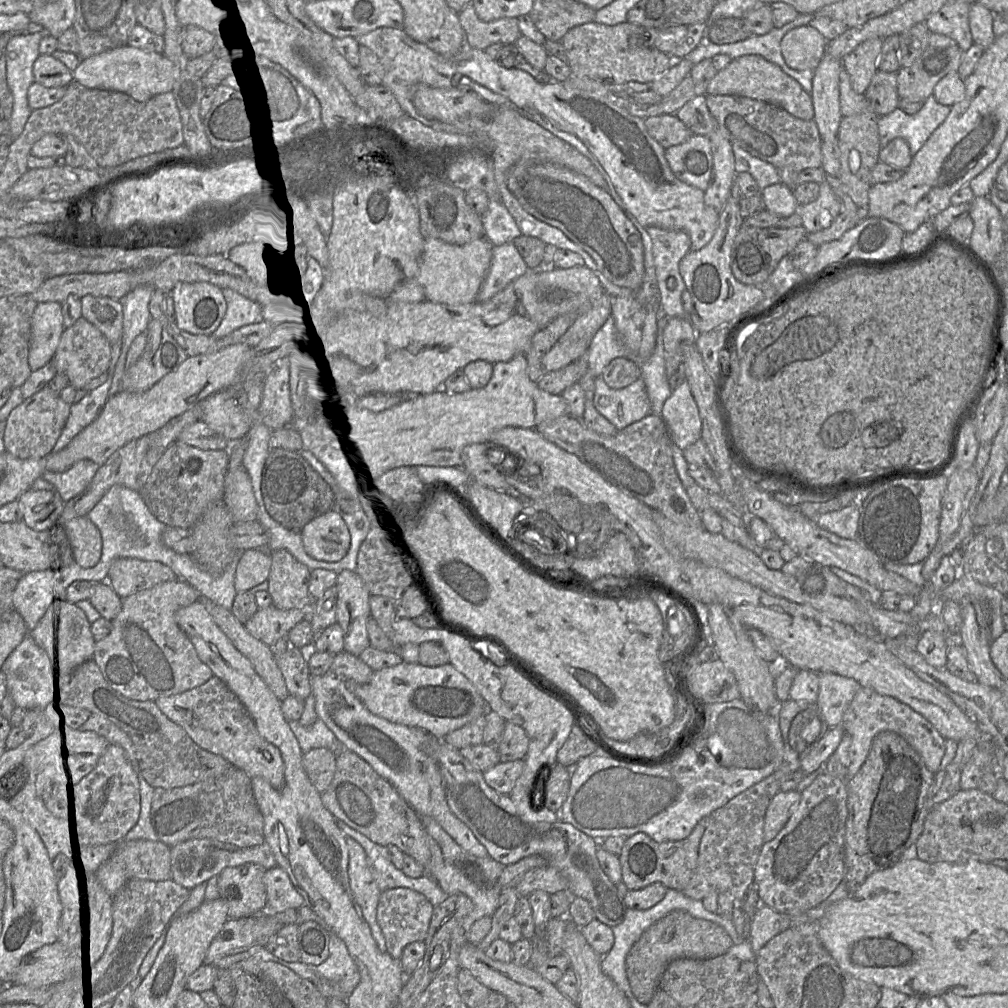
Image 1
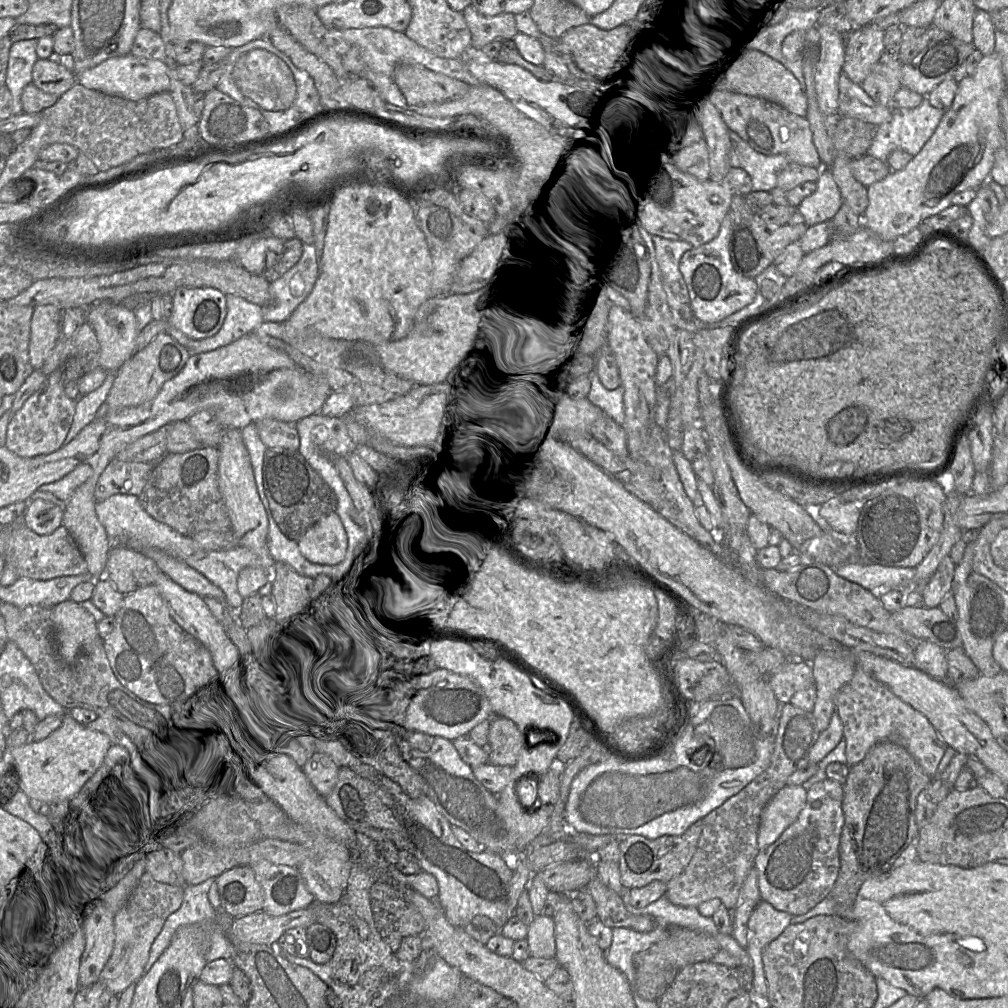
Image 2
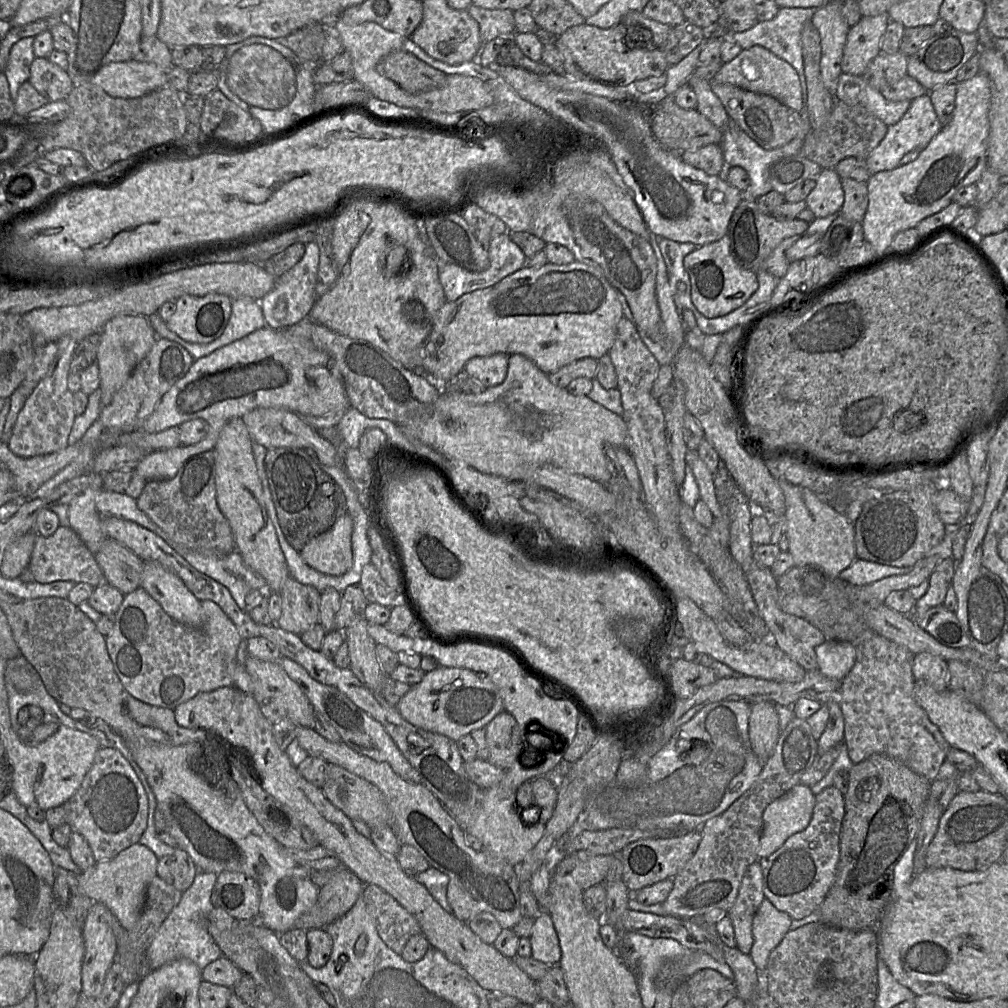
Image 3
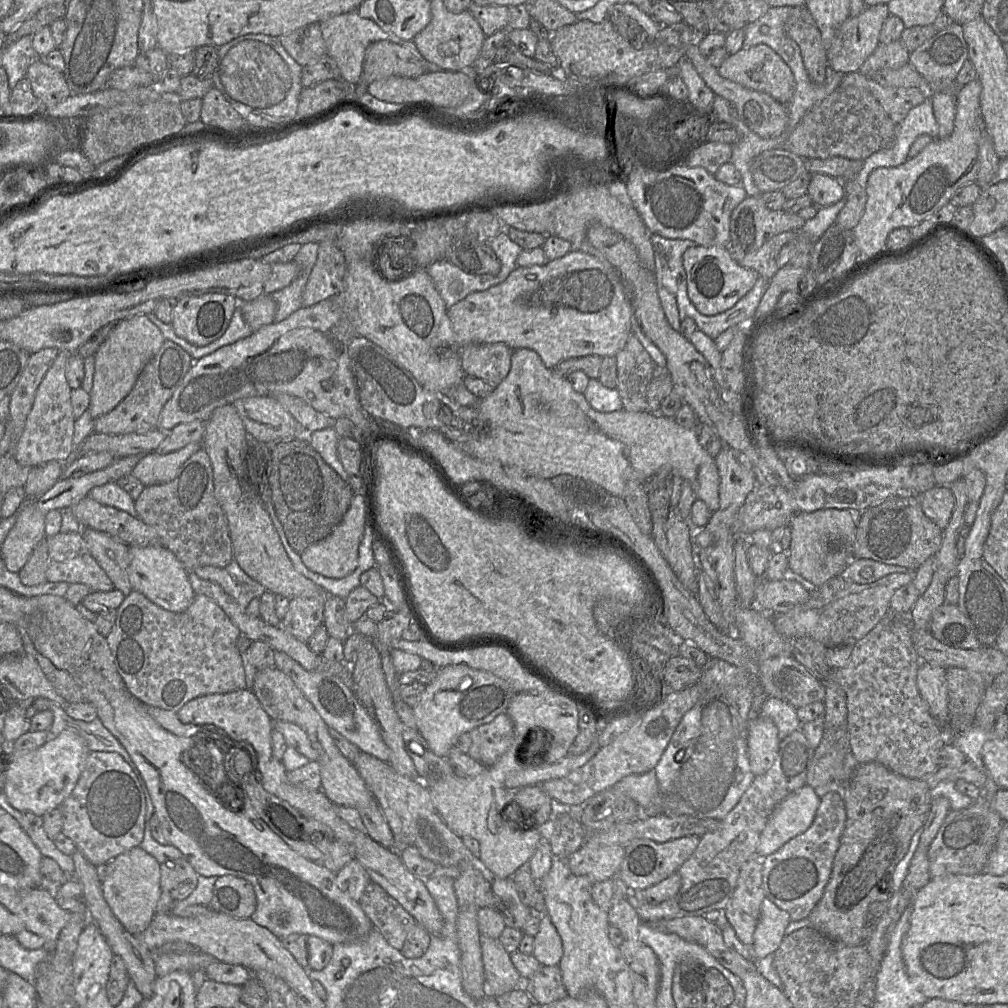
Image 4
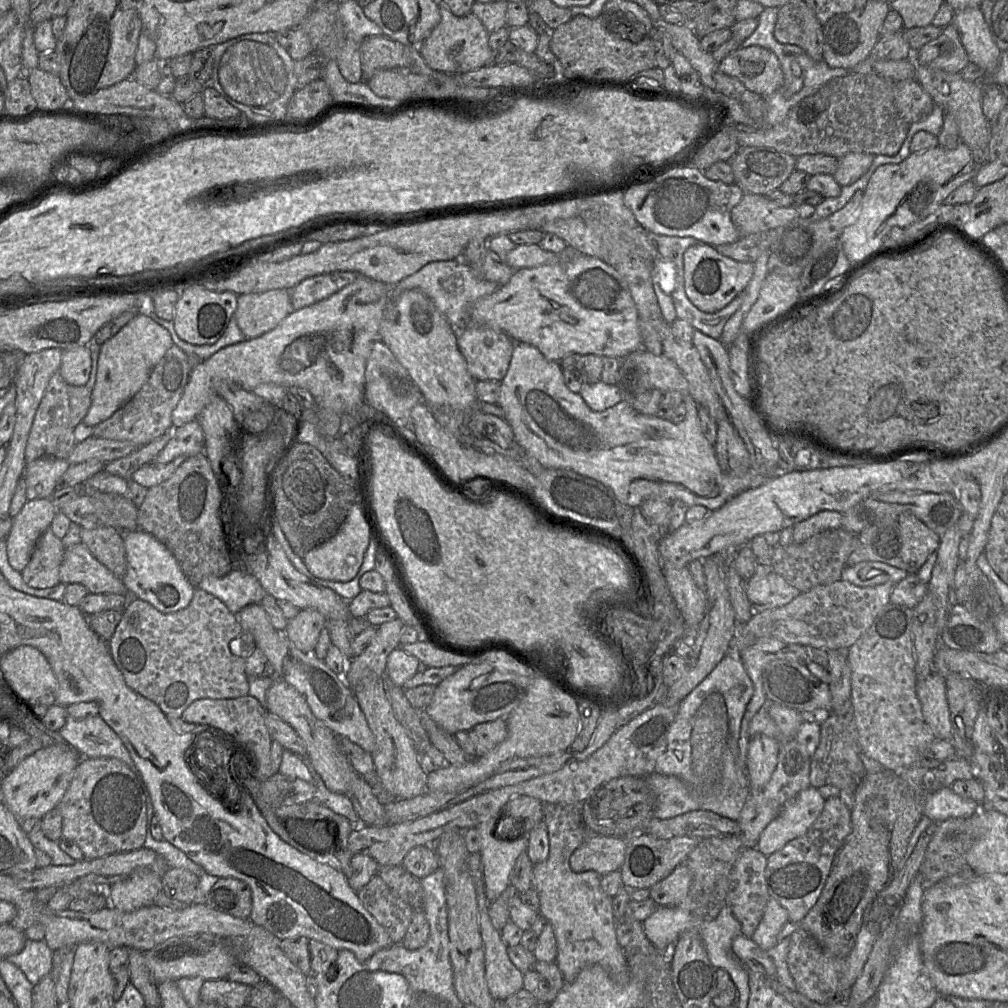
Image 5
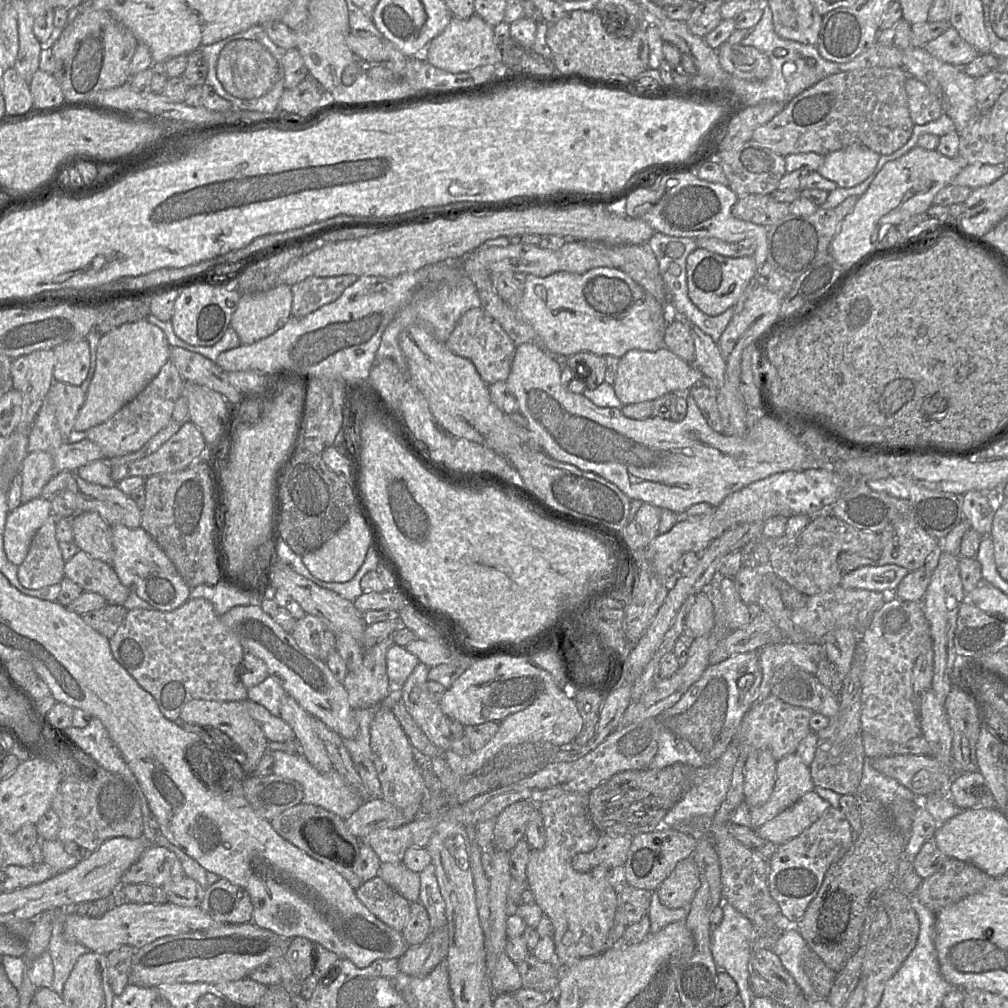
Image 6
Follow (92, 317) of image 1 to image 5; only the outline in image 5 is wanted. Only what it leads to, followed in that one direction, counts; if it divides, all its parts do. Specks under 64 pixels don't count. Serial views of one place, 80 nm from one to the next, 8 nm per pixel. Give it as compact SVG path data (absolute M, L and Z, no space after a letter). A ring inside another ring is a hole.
M138 313L113 337L105 341L100 346L96 381L91 390L91 405L83 423L95 427L130 401L147 382L152 369L173 345L168 330L142 313Z

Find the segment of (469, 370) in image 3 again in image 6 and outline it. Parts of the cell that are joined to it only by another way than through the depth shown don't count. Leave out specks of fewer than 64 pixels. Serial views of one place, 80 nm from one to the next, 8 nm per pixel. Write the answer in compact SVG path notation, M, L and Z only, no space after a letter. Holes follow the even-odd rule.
M482 307L463 314L445 343L452 353L470 360L486 384L507 380L516 346L500 324Z

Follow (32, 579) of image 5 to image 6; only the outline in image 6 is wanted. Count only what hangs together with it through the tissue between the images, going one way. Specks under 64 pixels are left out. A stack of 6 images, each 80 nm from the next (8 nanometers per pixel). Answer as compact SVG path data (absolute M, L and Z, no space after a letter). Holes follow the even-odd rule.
M51 514L35 533L28 554L18 566L22 586L38 590L60 584L64 578L65 562L56 538L56 524L62 517Z

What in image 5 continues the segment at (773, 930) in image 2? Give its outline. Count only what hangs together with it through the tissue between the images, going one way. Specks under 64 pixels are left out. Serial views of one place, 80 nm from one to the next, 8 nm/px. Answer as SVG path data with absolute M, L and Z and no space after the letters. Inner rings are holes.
M769 898L764 915L751 940L762 950L769 951L778 941L778 934L789 921L788 912L776 900Z

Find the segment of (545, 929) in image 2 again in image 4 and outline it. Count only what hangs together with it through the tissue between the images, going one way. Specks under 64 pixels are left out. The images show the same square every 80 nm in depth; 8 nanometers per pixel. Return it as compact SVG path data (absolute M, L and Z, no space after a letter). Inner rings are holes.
M547 913L540 917L539 932L534 936L532 954L543 966L558 966L562 958L562 940Z

